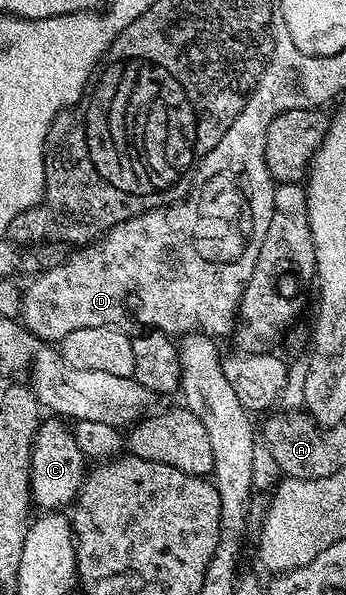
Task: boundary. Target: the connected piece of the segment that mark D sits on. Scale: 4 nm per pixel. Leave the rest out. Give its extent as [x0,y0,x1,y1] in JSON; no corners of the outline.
[20,194,255,344]

